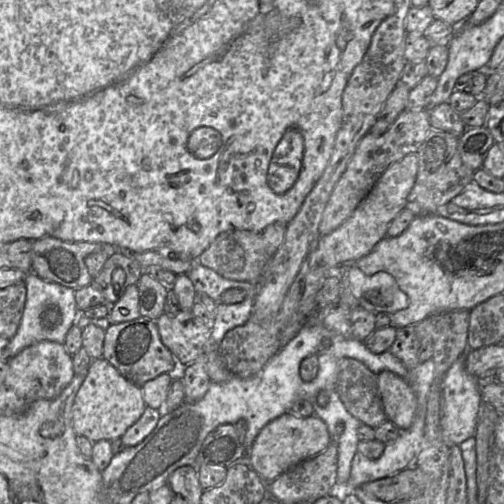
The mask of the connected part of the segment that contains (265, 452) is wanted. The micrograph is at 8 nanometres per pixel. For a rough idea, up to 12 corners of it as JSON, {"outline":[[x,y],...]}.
{"outline":[[289,411],[260,431],[245,460],[266,483],[321,454],[316,415]]}

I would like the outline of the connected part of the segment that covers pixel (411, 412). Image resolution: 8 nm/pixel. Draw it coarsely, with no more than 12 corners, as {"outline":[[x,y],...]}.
{"outline":[[387,370],[377,380],[387,421],[410,428],[417,397]]}

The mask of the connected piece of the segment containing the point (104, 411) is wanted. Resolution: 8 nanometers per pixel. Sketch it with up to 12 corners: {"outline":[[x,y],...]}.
{"outline":[[93,360],[72,406],[76,435],[121,438],[145,411],[141,387]]}

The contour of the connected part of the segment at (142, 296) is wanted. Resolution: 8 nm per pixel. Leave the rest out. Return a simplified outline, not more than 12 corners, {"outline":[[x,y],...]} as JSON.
{"outline":[[146,272],[136,285],[140,315],[164,313],[170,288]]}

